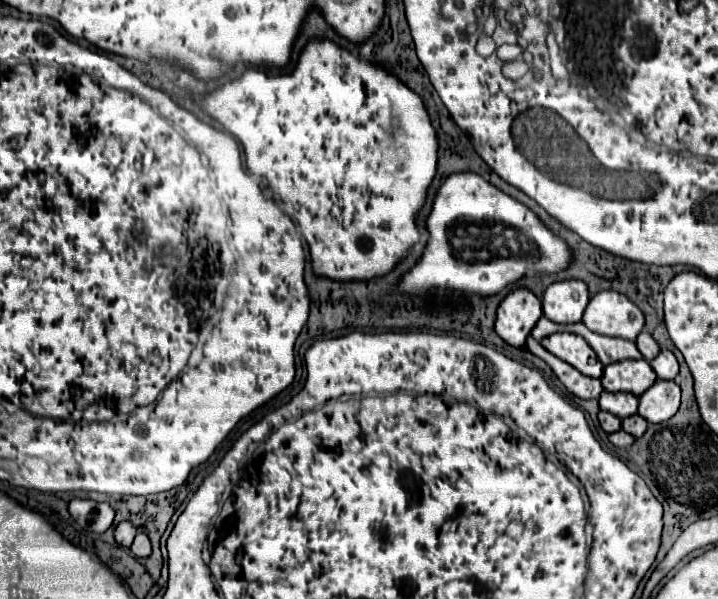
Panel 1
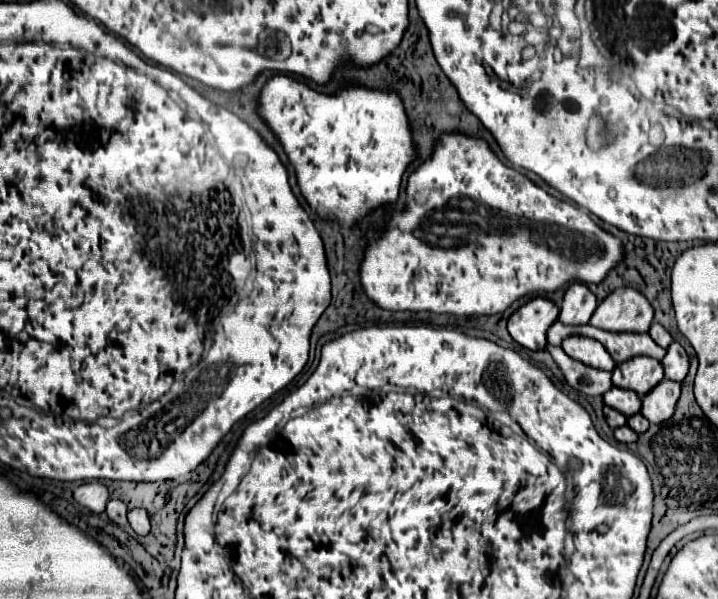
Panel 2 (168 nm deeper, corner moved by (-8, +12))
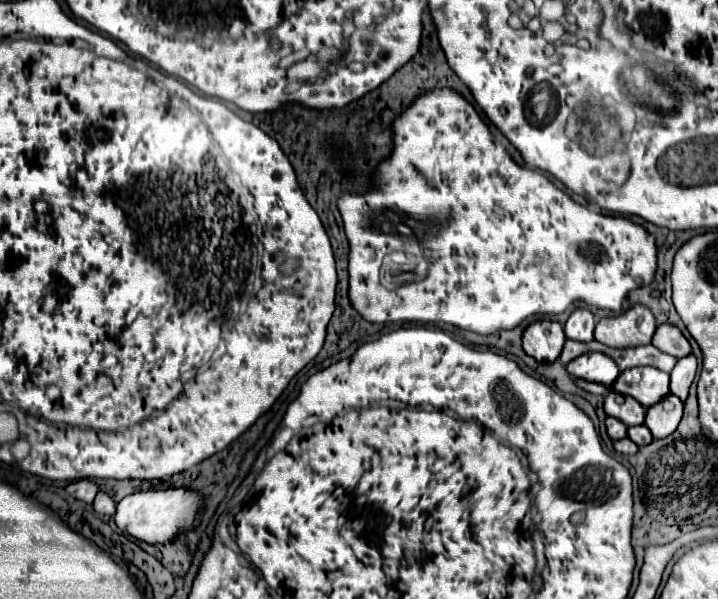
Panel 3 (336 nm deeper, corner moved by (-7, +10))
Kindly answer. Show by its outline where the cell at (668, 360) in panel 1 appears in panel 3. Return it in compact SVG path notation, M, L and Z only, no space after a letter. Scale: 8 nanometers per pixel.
M693 354L681 358L673 372L671 372L671 392L681 398L685 402L685 398L689 396L689 388L693 384L693 378L695 378L695 372L697 372L697 360Z

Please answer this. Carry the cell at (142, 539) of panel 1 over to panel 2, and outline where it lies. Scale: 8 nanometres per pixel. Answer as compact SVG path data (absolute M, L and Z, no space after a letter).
M144 508L130 510L128 512L128 520L130 520L130 526L132 526L132 530L136 534L140 534L140 536L150 534L150 518L148 518L148 512Z

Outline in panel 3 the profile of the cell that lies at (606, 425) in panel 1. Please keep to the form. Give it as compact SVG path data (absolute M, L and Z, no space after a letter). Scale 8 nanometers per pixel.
M607 418L605 426L607 426L607 434L611 440L619 440L619 438L627 436L627 426L615 418Z

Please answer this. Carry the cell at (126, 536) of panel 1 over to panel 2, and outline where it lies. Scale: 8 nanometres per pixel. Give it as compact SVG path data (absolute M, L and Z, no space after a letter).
M110 500L106 506L106 514L118 526L128 526L128 506L122 500Z

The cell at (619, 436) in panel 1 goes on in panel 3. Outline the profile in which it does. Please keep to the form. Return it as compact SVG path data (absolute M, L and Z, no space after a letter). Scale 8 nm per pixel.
M629 438L615 440L615 442L613 442L613 448L615 448L619 454L637 454L637 444L635 444L635 442L629 442Z

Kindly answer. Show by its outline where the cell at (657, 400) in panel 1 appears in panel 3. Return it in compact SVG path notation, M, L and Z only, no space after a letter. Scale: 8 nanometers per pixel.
M671 394L647 410L645 426L651 430L653 438L665 438L675 432L675 428L681 422L681 416L683 416L683 402Z

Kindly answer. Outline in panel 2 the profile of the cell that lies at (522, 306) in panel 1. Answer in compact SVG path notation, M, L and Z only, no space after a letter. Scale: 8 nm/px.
M536 296L508 318L510 336L524 348L542 350L546 346L546 330L558 318L558 306L544 296Z

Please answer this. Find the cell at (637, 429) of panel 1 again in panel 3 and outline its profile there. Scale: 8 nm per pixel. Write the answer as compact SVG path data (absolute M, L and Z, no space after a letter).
M641 424L641 426L631 426L631 428L627 428L627 438L633 440L637 446L645 446L645 444L649 444L649 442L653 440L649 428L643 426L643 424Z

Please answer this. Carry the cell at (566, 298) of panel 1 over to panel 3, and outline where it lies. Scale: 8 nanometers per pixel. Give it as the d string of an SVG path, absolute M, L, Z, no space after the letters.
M575 310L565 324L565 334L567 338L577 340L577 342L591 342L593 326L595 326L595 320L589 310Z

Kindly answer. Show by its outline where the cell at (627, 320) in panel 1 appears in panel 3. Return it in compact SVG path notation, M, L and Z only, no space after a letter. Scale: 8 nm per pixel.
M631 306L627 312L603 318L595 326L595 340L611 348L631 348L651 344L655 318L645 306Z

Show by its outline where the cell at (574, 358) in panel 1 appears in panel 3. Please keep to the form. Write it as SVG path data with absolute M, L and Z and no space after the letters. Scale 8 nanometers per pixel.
M599 352L593 354L583 354L579 358L575 358L573 362L567 364L567 372L575 378L587 380L587 382L597 382L597 384L605 384L605 386L613 386L613 382L617 380L617 376L621 374L617 364Z

